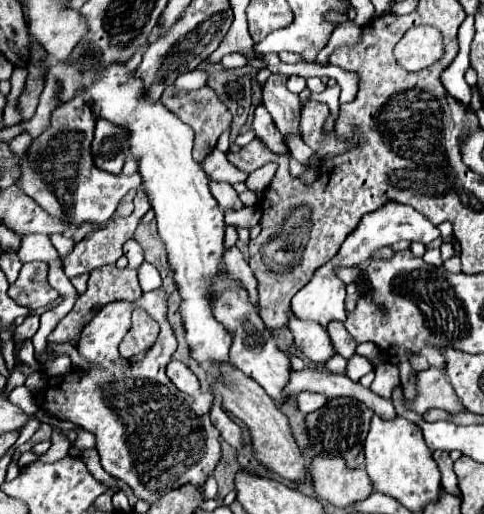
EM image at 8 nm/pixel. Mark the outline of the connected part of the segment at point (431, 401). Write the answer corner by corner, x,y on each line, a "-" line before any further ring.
430,366
428,370
420,370
416,374
416,396
406,400
402,396
402,406
406,410
414,410
416,414
424,414
428,408
442,408
446,412
458,412
464,408
458,402
456,392
452,390
450,382
444,378
444,372

